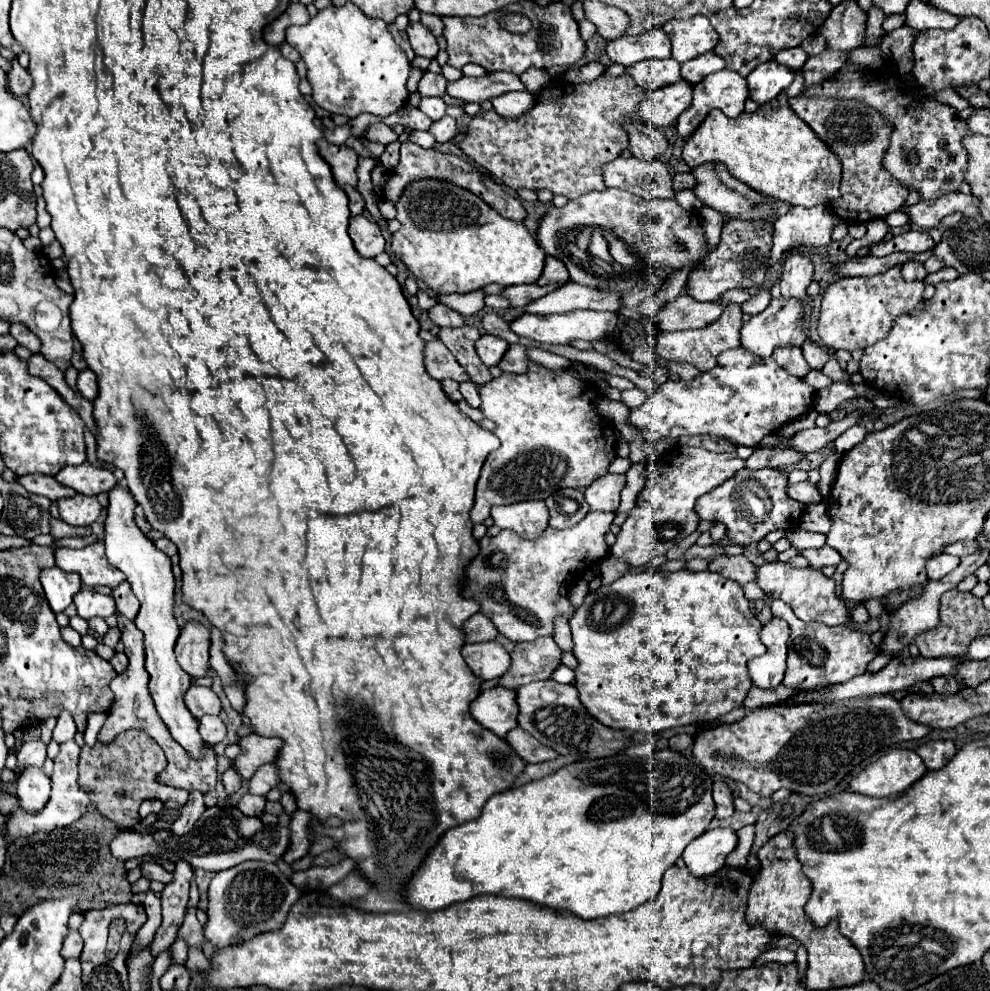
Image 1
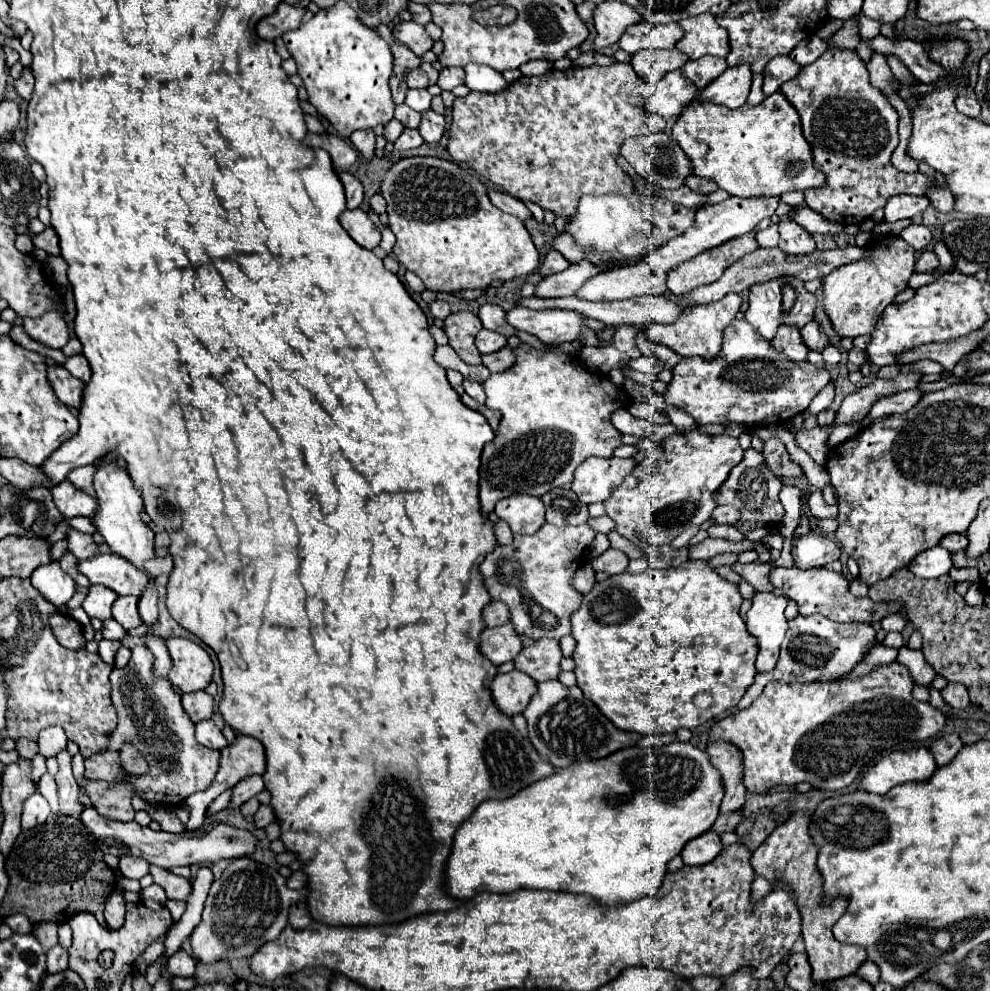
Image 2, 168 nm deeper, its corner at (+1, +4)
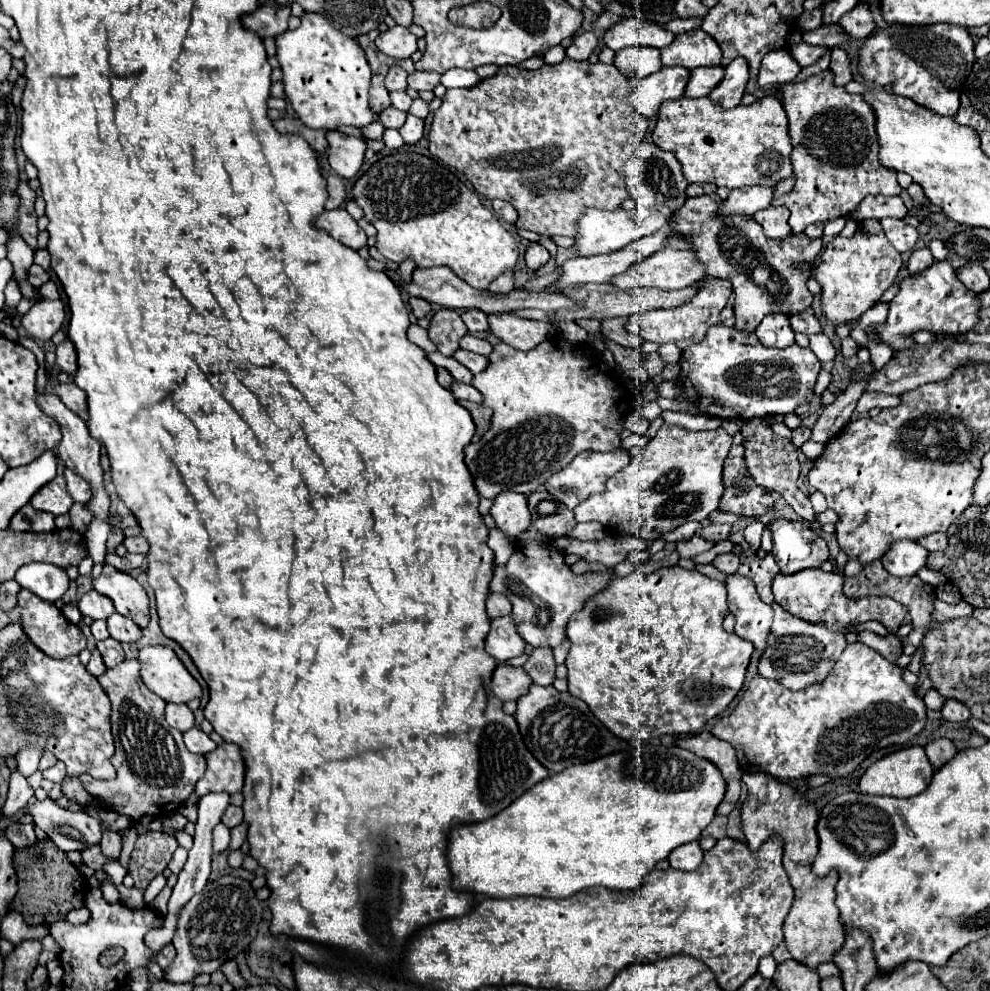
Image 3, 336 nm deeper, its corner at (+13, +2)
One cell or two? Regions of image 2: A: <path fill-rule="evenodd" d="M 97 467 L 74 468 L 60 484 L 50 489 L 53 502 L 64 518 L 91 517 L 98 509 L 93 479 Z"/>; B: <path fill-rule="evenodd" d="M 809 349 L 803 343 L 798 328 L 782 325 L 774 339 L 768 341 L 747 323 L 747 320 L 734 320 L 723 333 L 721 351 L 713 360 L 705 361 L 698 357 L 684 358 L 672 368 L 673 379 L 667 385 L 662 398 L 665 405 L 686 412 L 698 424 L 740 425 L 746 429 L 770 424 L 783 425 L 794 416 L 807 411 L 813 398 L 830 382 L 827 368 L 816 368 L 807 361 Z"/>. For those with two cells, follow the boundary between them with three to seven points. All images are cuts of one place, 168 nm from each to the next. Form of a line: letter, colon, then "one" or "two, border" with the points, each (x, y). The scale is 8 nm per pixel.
A: two, border (66, 479), (81, 491), (95, 498)
B: two, border (770, 341), (778, 351), (789, 359), (794, 361), (806, 360)

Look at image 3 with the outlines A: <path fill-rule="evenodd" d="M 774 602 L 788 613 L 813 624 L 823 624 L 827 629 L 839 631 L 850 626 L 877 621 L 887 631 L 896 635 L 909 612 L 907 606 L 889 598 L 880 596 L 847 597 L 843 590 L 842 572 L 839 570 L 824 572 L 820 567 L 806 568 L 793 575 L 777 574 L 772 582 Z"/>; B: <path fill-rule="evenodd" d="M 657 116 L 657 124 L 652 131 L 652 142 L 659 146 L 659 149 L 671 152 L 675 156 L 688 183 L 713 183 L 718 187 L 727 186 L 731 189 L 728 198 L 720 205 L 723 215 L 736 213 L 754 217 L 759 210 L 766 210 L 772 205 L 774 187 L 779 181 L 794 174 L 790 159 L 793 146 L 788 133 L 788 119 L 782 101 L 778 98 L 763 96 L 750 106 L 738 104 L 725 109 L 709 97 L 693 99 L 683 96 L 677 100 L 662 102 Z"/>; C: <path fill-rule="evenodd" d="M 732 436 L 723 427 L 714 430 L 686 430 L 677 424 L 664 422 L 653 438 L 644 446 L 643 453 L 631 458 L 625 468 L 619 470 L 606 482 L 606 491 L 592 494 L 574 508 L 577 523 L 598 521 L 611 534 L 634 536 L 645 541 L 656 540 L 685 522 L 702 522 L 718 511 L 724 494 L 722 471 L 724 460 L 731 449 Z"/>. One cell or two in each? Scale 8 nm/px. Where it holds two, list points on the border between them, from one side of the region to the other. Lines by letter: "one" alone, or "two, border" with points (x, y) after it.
A: one
B: two, border (774, 186), (752, 184), (741, 185), (731, 189)
C: one

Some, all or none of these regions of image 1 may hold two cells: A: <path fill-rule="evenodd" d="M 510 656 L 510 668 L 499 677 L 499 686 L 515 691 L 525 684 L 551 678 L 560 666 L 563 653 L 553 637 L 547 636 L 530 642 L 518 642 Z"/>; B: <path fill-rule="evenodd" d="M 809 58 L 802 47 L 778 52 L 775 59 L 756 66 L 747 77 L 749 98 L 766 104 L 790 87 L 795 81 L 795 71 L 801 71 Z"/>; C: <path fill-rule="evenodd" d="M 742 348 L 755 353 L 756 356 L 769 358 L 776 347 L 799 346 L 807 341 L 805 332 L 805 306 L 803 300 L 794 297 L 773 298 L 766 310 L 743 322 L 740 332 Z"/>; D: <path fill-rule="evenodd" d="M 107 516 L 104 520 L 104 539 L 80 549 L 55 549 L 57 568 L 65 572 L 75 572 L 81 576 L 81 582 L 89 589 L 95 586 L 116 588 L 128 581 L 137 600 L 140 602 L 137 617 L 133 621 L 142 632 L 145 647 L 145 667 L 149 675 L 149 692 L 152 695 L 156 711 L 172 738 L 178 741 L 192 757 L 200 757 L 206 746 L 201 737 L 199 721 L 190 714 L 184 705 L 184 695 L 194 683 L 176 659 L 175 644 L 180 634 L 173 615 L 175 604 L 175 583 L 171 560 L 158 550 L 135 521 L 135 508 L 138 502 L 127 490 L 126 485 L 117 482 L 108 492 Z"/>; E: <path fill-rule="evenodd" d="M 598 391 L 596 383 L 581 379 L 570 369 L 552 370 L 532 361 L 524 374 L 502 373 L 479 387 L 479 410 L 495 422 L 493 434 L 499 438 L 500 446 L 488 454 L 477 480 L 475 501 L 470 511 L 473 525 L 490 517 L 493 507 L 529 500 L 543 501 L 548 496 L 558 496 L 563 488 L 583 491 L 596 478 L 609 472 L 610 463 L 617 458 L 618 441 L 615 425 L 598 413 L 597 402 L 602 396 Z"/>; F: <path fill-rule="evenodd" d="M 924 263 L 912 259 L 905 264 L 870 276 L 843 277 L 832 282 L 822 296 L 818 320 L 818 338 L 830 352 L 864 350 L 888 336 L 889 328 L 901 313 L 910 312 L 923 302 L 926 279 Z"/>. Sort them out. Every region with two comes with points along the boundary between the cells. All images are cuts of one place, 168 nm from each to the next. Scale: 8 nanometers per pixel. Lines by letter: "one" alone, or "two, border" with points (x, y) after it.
A: one
B: two, border (775, 58), (778, 62), (795, 70)
C: one
D: two, border (103, 542), (105, 558), (113, 566), (117, 567), (127, 580)
E: one
F: two, border (903, 264), (900, 271), (905, 280), (922, 281)

